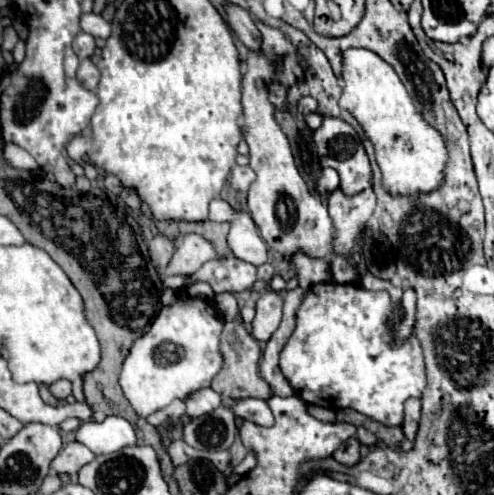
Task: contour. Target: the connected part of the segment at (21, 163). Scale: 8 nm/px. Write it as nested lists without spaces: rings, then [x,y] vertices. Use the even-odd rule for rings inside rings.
[[[4,144],[4,160],[8,164],[12,164],[14,168],[22,168],[22,170],[40,170],[38,162],[20,146],[16,144]]]

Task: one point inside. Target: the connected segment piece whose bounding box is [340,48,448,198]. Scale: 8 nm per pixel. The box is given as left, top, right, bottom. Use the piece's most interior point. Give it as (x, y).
(411, 153)

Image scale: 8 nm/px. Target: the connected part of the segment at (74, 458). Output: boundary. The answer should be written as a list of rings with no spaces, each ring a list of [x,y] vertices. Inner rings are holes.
[[[72,442],[58,452],[58,456],[52,460],[50,468],[56,474],[76,474],[84,464],[88,464],[92,460],[94,460],[94,452],[90,452],[80,442]]]

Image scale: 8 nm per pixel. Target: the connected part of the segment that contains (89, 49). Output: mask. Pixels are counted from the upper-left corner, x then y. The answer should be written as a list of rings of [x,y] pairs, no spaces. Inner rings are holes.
[[[80,32],[80,34],[74,38],[74,52],[76,52],[76,56],[78,56],[80,60],[84,60],[84,58],[90,58],[90,56],[94,54],[94,50],[96,50],[94,36]]]

